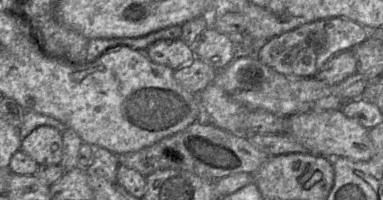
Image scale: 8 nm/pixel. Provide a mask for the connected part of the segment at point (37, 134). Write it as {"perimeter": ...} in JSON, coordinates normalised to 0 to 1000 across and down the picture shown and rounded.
{"perimeter":[[[102,630],[57,695],[52,755],[99,825],[154,825],[162,800],[162,670],[136,630]]]}

